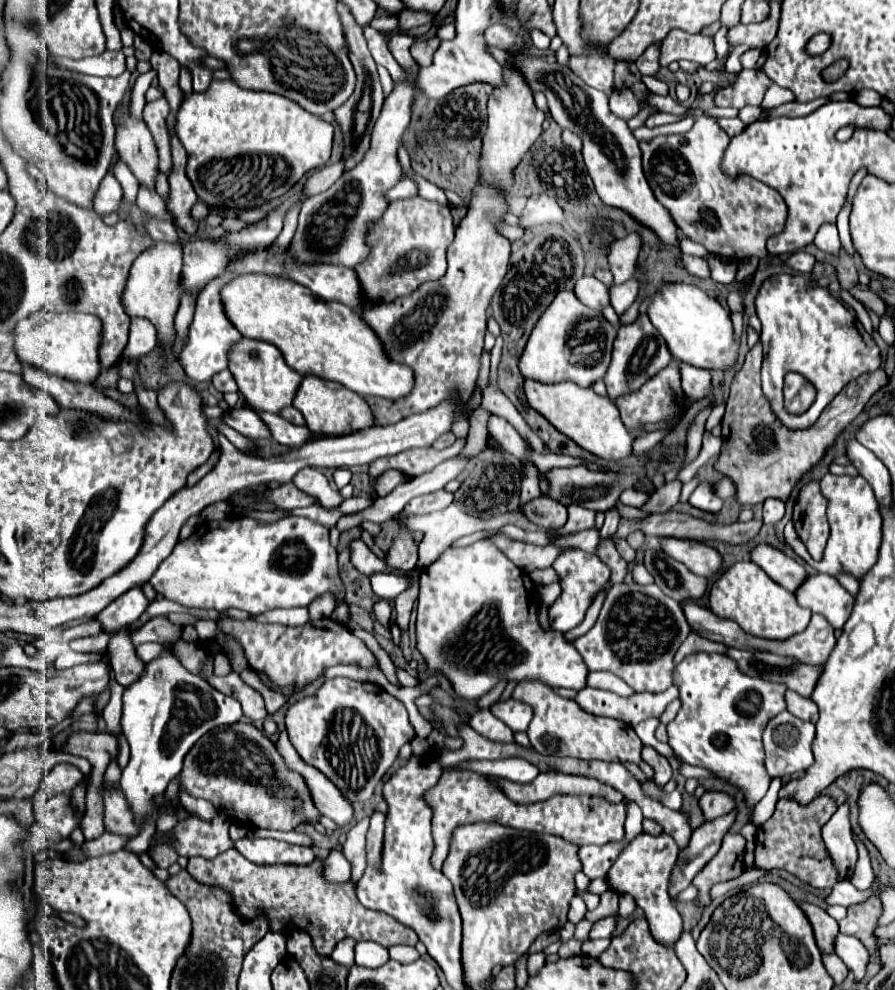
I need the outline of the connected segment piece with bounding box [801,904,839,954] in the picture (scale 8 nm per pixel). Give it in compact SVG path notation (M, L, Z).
M801 904L801 908L813 926L819 950L823 954L835 954L835 938L839 934L837 920L833 920L823 908L817 908L813 904Z

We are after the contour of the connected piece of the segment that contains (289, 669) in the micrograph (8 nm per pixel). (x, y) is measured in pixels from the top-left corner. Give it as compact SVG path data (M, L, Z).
M331 618L311 620L303 626L257 624L253 620L225 620L219 622L219 628L235 636L243 644L249 666L259 674L267 674L275 688L293 686L295 690L303 690L307 684L319 678L325 668L343 662L353 662L353 666L365 670L379 668L377 658L365 646L365 642L357 638L345 624L335 622Z

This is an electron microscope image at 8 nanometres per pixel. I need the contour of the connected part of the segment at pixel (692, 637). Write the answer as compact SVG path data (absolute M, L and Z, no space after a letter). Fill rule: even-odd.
M691 632L691 634L685 638L685 642L681 644L681 648L677 650L675 662L679 664L685 656L689 656L689 654L693 654L693 652L699 652L699 650L703 650L703 652L719 652L719 654L725 654L725 652L727 652L727 646L725 646L725 644L719 644L719 642L711 642L711 640L703 638L703 636L699 636L697 632Z

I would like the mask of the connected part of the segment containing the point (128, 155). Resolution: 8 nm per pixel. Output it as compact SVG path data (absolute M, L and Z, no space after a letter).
M129 116L117 128L115 148L119 150L121 160L129 166L129 170L137 178L139 186L155 190L155 178L159 174L157 146L153 144L153 136L147 124Z

